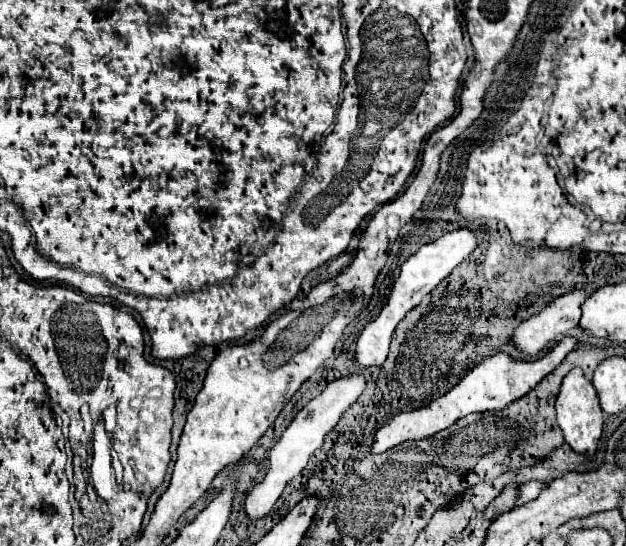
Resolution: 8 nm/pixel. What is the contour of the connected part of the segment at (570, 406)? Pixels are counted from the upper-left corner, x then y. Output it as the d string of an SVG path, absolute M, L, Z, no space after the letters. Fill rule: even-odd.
M574 368L570 370L566 376L564 376L564 382L562 382L562 388L560 388L560 394L556 398L556 422L564 434L564 440L566 444L586 456L586 458L592 458L596 454L596 448L598 448L598 440L600 440L600 434L602 434L602 424L604 424L604 412L600 408L600 402L598 402L598 394L592 386L592 382L588 382L582 374L582 370Z

